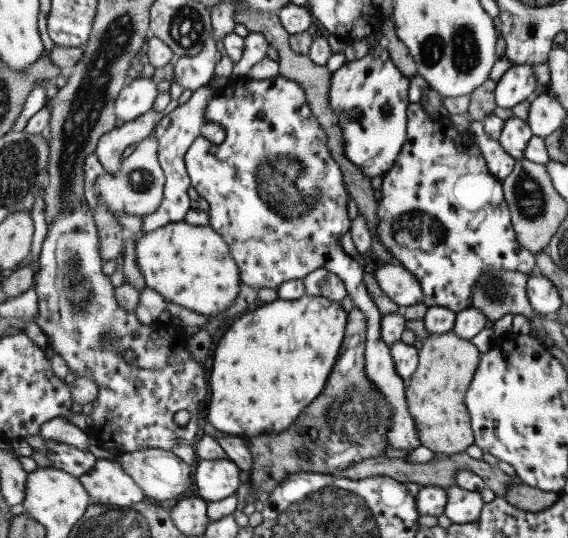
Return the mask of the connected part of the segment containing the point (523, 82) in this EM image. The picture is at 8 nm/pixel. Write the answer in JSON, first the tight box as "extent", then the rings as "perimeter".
{"extent":[496,65,538,109],"perimeter":[[[512,65],[497,81],[496,103],[500,107],[512,109],[522,101],[531,101],[538,91],[538,85],[533,66]]]}

